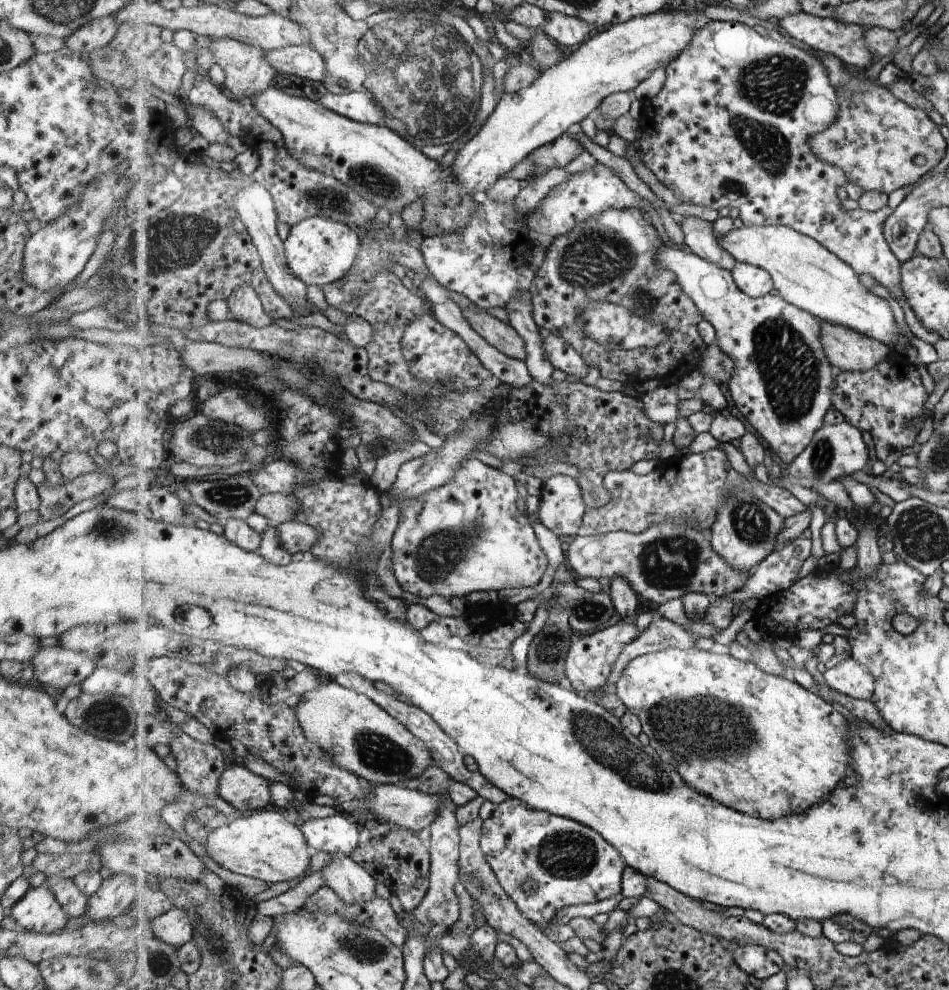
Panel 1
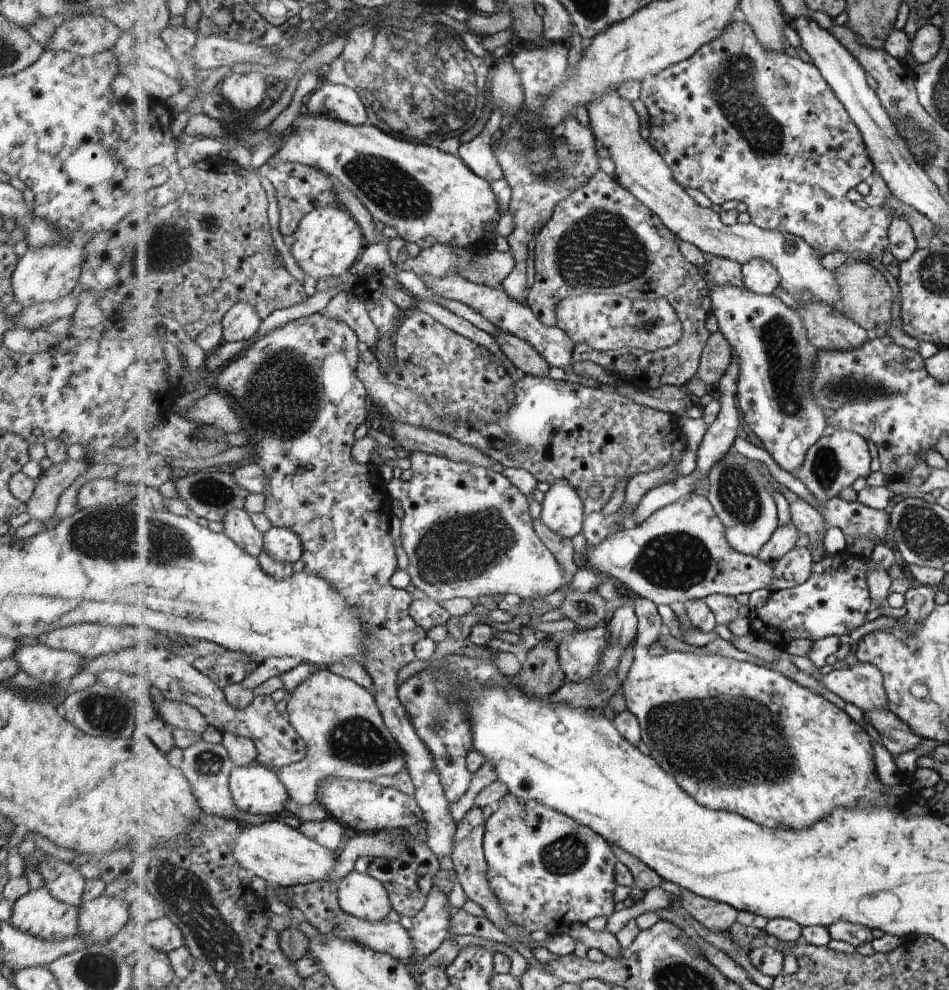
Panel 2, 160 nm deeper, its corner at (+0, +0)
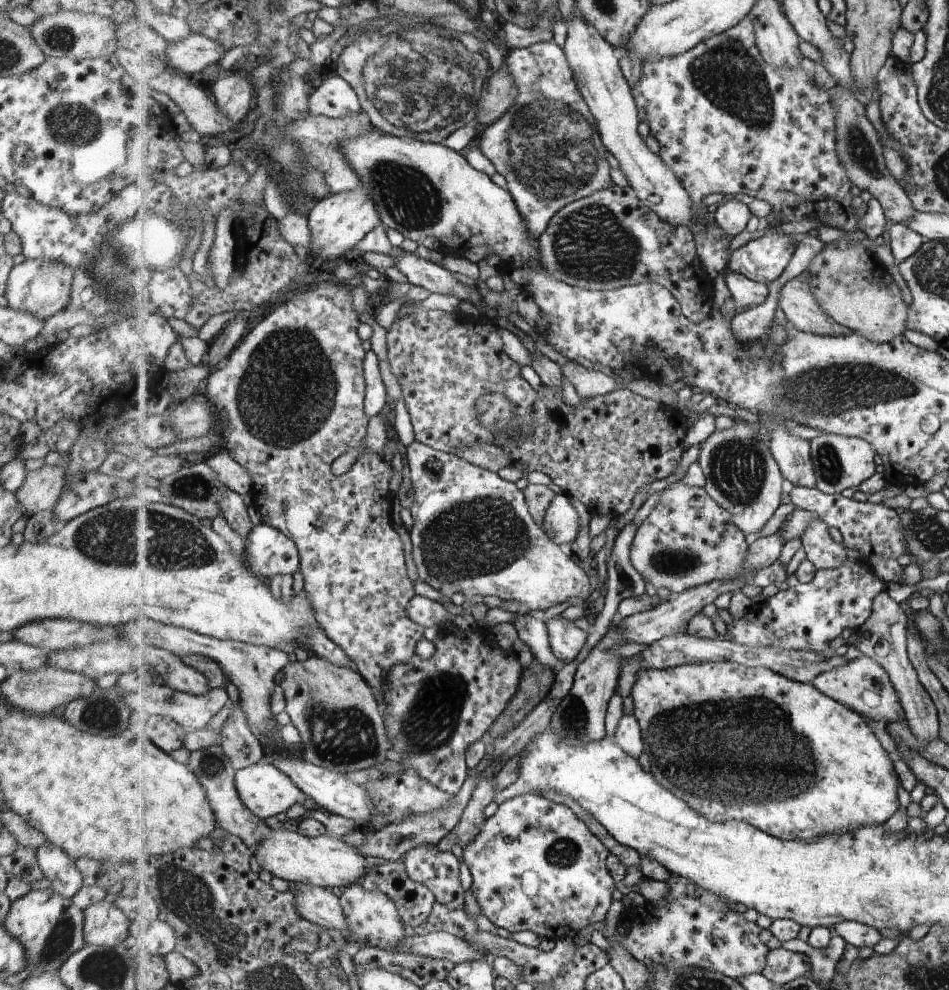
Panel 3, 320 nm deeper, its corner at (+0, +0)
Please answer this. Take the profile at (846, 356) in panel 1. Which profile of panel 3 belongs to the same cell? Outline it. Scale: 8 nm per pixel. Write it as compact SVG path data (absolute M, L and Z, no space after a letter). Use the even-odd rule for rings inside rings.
M791 279L782 286L780 308L788 324L799 331L831 336L853 333L853 330L839 324L821 308L812 288L803 279Z

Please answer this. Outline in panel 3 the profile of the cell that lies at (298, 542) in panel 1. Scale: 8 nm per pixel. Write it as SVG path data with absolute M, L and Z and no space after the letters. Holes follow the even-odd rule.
M265 523L254 525L244 546L246 563L265 580L300 570L300 549L281 529Z

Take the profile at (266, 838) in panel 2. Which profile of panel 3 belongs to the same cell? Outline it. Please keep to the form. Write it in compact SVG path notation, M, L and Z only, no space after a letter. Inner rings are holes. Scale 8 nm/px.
M283 827L273 830L254 852L261 869L288 883L311 884L323 888L349 887L366 875L367 860L359 854L359 847L347 844L339 836L325 834L319 838L302 836L298 831Z

